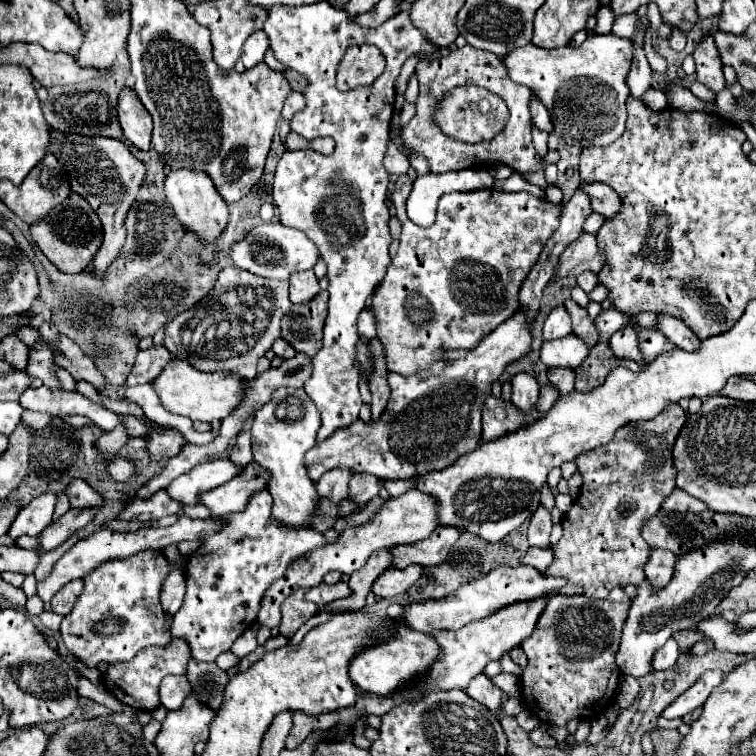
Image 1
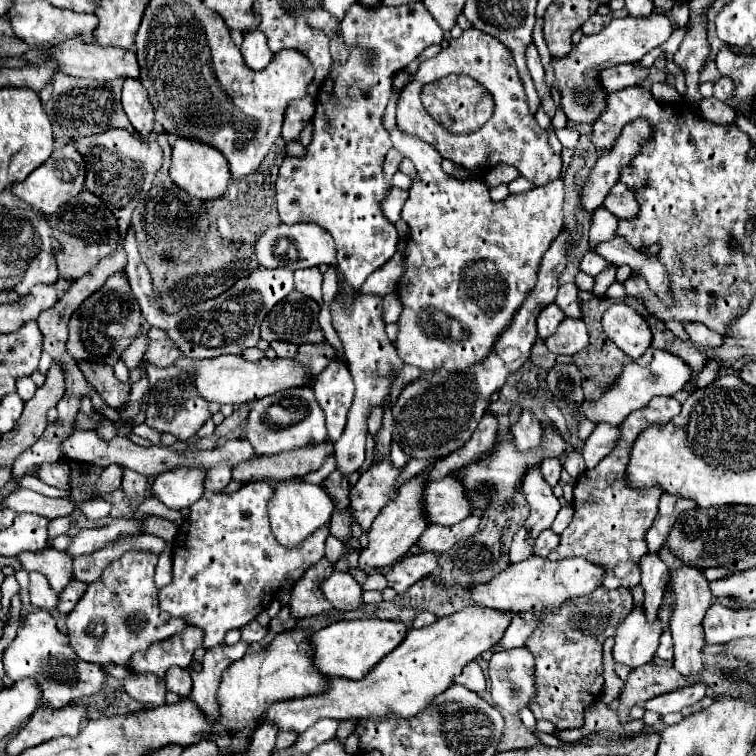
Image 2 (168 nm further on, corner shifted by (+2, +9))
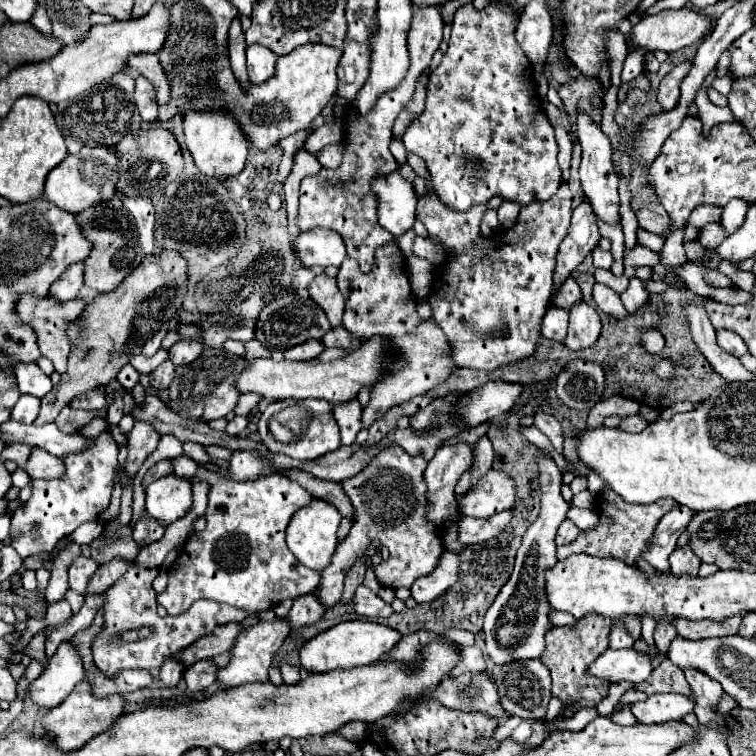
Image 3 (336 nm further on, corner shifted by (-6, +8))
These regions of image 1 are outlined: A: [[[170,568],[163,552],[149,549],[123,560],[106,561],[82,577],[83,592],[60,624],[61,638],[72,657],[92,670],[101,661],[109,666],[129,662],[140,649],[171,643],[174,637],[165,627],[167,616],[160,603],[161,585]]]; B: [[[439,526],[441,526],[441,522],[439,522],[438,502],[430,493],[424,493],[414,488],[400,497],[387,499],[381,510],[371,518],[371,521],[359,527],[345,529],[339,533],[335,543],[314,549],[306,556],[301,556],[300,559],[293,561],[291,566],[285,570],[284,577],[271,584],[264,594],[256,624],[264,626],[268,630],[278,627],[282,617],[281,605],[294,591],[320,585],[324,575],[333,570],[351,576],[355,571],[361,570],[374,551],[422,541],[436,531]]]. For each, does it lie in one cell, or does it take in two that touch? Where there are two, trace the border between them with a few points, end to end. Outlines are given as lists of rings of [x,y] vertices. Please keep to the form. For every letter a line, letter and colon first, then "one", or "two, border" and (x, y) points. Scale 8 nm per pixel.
A: one
B: one

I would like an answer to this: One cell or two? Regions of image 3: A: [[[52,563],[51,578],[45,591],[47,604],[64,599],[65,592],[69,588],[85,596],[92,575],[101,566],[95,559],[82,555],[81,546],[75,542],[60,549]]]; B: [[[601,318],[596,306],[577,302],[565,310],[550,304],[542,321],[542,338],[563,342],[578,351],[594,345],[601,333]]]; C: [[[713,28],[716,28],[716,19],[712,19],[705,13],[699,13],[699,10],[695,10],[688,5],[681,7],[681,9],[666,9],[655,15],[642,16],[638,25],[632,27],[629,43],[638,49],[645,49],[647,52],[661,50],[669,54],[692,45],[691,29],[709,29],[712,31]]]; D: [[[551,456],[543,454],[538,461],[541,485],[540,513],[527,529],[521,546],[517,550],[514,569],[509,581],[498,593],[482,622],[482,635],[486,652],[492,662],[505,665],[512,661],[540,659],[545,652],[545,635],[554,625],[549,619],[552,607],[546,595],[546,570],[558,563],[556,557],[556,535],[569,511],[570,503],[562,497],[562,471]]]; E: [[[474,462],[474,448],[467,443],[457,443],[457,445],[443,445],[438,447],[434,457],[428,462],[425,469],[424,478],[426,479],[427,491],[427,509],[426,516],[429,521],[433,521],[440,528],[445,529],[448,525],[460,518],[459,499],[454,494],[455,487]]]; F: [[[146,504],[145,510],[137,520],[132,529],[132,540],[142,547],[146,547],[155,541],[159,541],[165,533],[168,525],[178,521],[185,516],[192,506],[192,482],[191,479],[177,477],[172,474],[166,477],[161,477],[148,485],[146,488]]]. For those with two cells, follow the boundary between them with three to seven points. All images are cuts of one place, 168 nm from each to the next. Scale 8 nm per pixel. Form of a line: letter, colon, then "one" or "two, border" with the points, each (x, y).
A: two, border (81, 553), (67, 567), (67, 580), (70, 587)
B: two, border (568, 310), (567, 332), (563, 341)
C: one
D: one
E: one
F: two, border (145, 511), (145, 515), (148, 518), (156, 520), (165, 528)

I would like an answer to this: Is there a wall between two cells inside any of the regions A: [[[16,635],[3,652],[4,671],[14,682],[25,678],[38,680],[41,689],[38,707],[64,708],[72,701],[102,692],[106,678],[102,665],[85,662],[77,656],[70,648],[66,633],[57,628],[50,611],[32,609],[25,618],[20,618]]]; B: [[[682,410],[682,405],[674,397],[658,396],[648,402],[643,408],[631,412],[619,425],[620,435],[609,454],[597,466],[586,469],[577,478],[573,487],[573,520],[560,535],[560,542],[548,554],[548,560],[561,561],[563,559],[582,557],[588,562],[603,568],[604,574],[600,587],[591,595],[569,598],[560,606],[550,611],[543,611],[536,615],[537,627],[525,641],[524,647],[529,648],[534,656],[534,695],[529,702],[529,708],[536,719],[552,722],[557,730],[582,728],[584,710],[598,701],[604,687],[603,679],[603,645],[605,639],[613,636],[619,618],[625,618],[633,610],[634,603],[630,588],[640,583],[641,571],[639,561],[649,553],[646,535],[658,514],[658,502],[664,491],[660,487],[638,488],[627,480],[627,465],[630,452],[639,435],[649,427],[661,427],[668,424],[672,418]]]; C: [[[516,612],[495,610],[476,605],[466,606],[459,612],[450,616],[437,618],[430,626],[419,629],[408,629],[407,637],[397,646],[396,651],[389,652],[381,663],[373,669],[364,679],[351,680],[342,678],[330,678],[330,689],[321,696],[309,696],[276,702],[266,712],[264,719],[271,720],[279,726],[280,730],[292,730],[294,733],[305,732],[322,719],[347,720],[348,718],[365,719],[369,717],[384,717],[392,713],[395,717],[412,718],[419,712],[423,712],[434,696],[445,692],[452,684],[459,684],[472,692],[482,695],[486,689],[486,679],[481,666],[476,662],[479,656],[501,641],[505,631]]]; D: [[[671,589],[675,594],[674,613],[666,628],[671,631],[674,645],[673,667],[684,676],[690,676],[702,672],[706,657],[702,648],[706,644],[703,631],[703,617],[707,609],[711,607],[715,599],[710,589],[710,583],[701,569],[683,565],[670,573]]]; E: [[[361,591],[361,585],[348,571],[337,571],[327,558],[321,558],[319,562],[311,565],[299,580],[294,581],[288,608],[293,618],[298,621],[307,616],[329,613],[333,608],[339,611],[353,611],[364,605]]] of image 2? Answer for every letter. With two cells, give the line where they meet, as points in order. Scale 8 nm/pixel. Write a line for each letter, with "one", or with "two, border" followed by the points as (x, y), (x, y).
A: one
B: two, border (600, 587), (614, 589), (624, 586), (628, 589)
C: two, border (475, 661), (471, 660), (453, 680), (454, 682)
D: one
E: two, border (334, 569), (319, 587), (321, 594), (334, 607)

